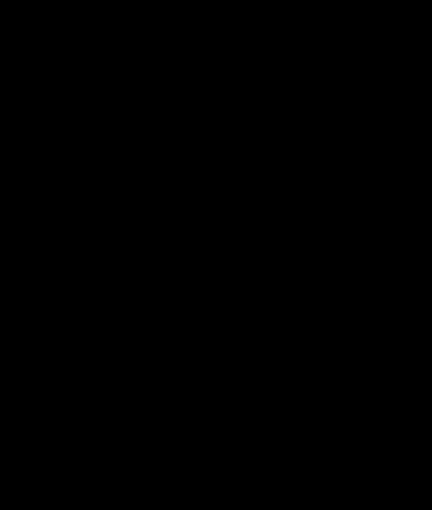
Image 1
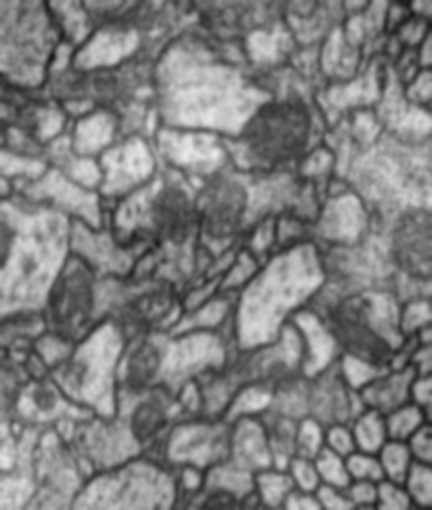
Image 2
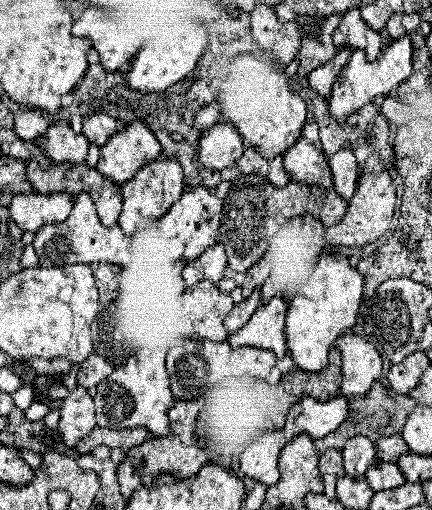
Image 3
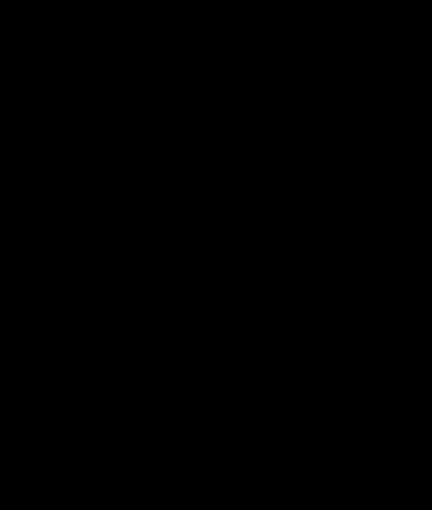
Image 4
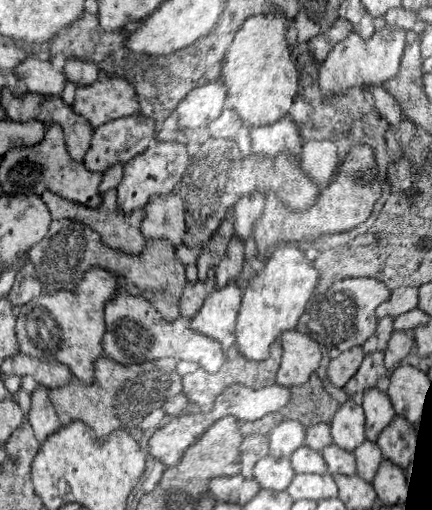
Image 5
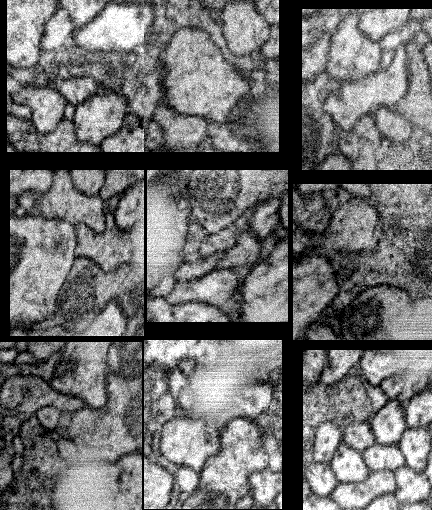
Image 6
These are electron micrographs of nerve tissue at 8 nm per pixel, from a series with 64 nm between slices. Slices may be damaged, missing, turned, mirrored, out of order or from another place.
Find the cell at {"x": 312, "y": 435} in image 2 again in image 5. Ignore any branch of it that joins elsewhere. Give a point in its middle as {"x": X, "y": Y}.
{"x": 286, "y": 437}

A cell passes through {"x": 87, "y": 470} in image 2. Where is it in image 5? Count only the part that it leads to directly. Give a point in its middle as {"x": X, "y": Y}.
{"x": 44, "y": 420}

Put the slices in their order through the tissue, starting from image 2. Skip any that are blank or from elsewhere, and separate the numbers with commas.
2, 6, 3, 5

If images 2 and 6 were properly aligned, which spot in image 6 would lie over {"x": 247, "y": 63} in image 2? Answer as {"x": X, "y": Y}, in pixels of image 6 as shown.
{"x": 227, "y": 56}

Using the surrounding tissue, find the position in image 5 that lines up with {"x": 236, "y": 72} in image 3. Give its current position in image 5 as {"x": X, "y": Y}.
{"x": 235, "y": 38}

